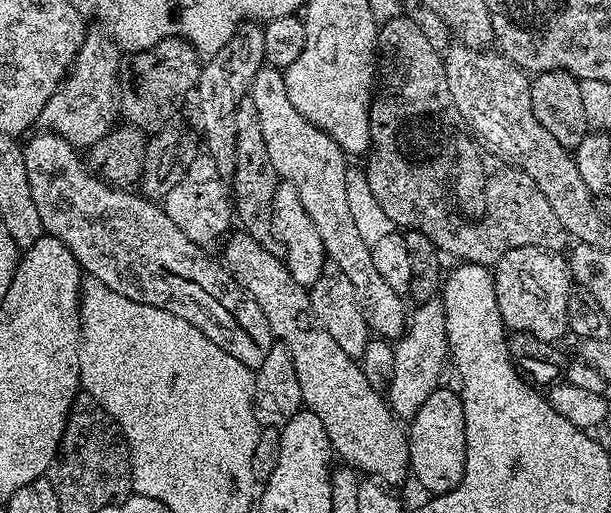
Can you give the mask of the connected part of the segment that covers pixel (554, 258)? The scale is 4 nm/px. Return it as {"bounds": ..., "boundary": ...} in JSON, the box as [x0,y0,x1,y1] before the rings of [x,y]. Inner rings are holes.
{"bounds":[492,247,571,342],"boundary":[[[515,247],[507,251],[492,266],[493,286],[495,287],[495,299],[499,303],[499,315],[503,319],[506,330],[515,333],[535,335],[535,339],[560,342],[561,336],[569,333],[567,323],[567,299],[571,288],[569,262],[560,252],[540,249],[539,247]]]}

